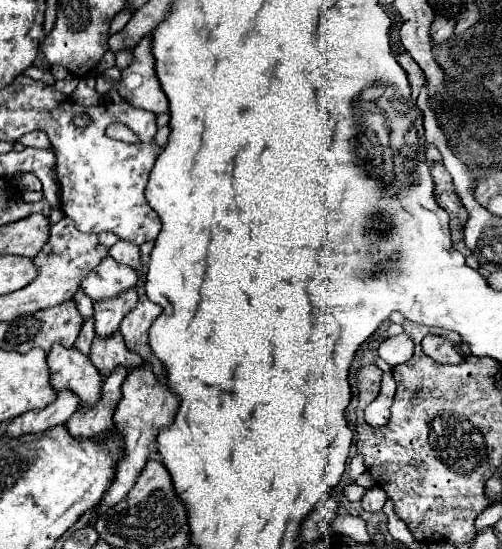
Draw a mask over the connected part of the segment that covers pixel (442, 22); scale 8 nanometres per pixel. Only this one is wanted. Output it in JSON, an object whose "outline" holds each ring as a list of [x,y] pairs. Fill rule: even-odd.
{"outline":[[[436,17],[432,23],[432,29],[430,29],[434,43],[442,43],[442,41],[450,39],[454,35],[454,27],[456,27],[454,21],[450,21],[446,17]]]}

